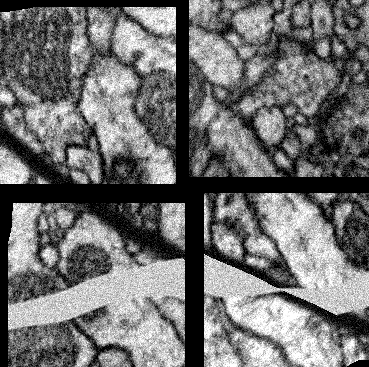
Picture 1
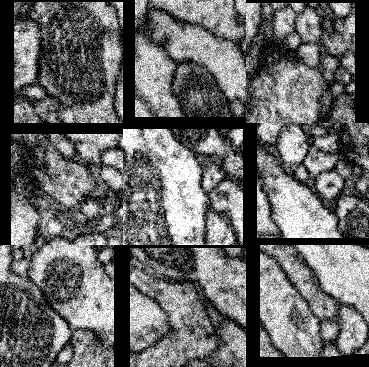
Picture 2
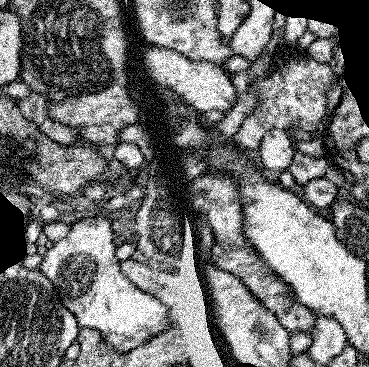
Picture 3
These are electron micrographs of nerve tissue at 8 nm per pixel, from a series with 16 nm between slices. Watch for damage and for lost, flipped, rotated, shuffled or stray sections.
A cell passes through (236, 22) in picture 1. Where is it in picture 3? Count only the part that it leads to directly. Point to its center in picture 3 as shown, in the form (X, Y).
(257, 29)

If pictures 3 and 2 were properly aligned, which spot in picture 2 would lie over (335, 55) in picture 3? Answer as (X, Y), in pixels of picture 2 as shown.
(323, 61)

